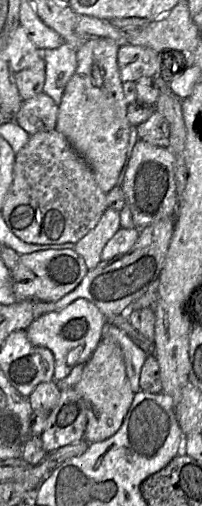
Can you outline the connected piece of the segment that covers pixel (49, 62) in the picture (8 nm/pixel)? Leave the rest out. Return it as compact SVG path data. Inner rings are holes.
M64 42L61 46L42 51L46 77L43 92L59 105L65 87L77 68L76 49Z

